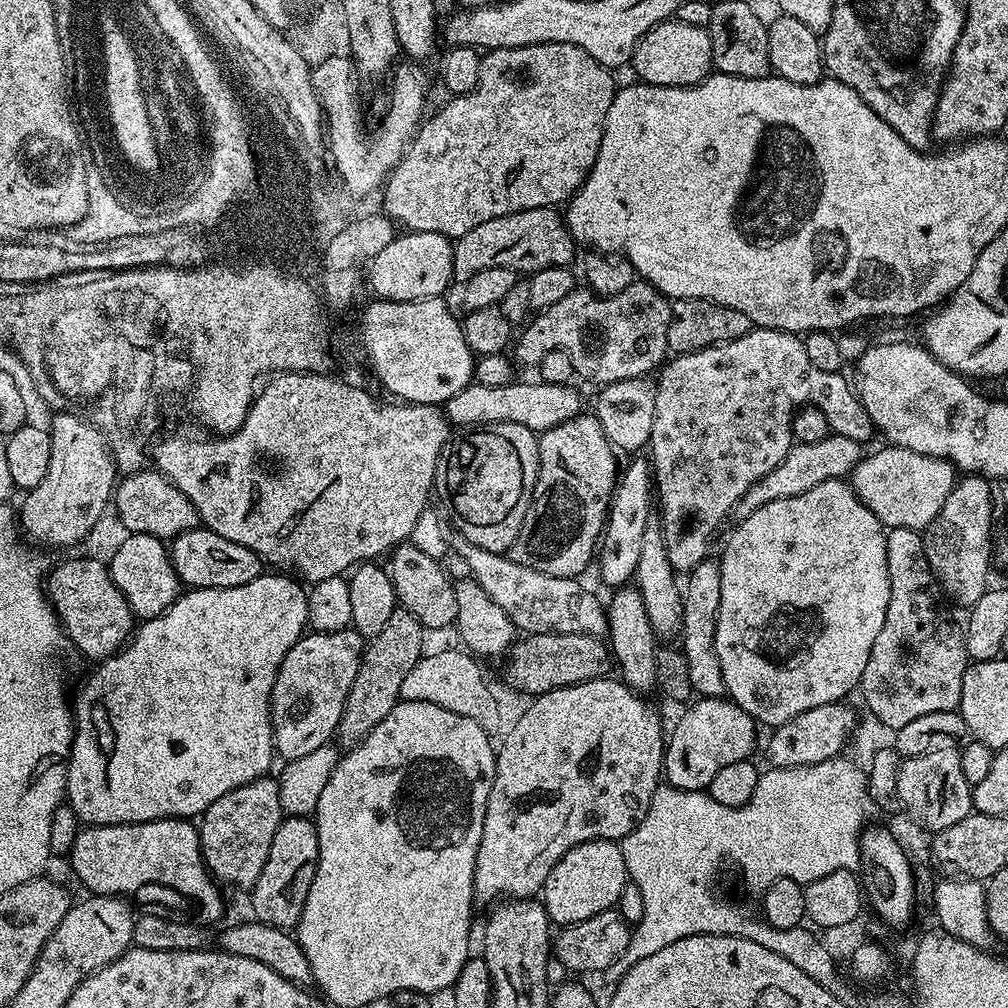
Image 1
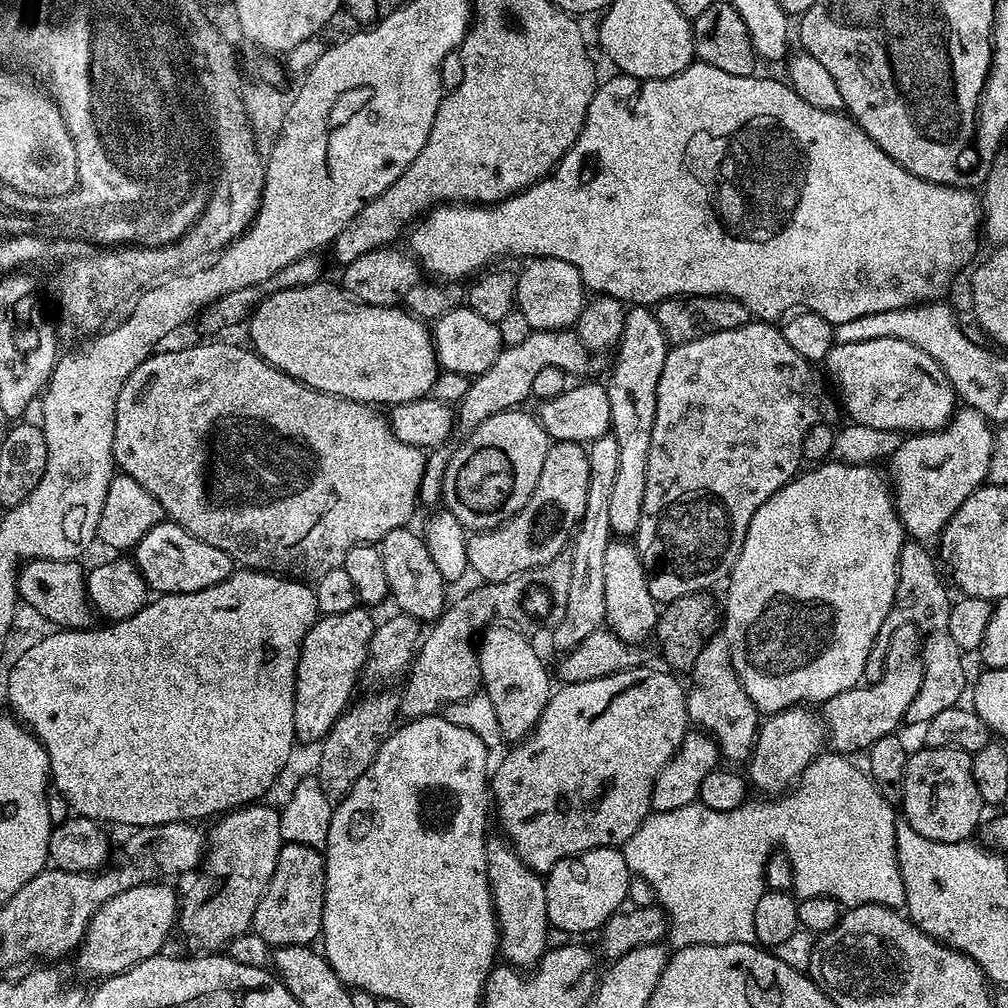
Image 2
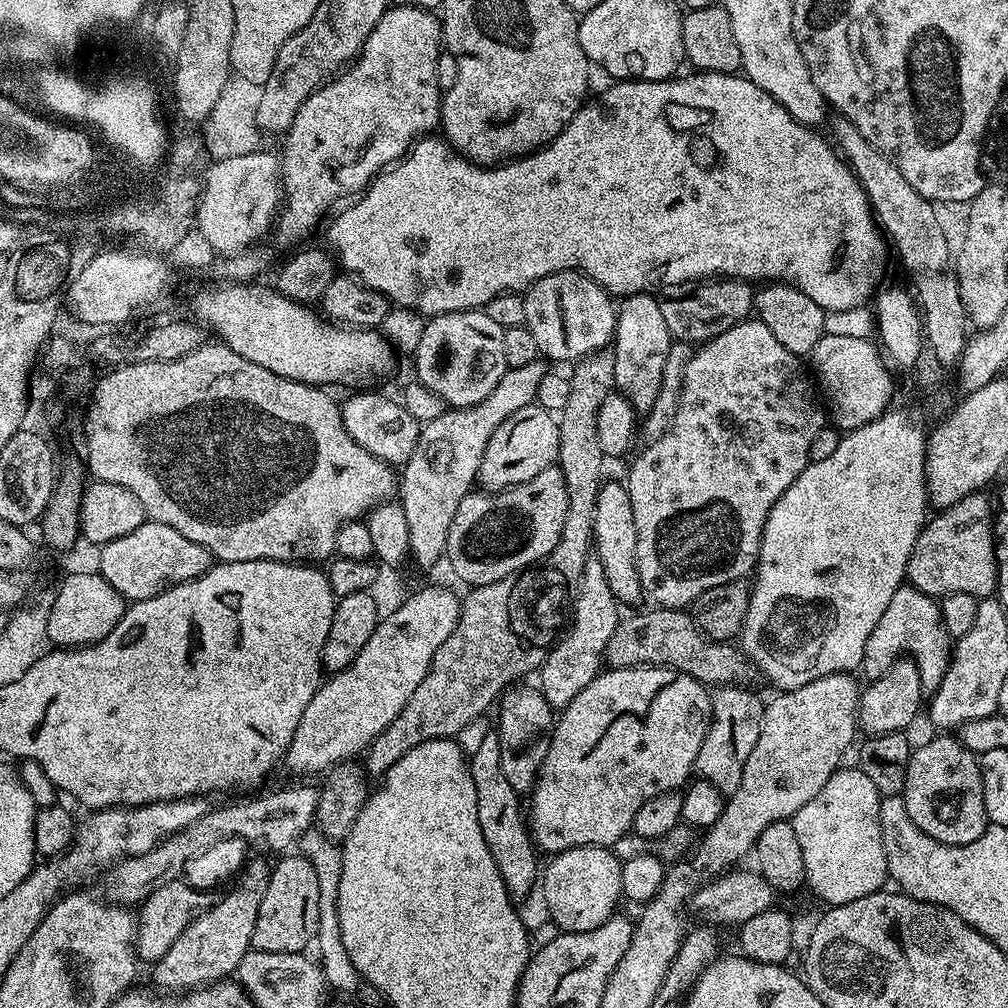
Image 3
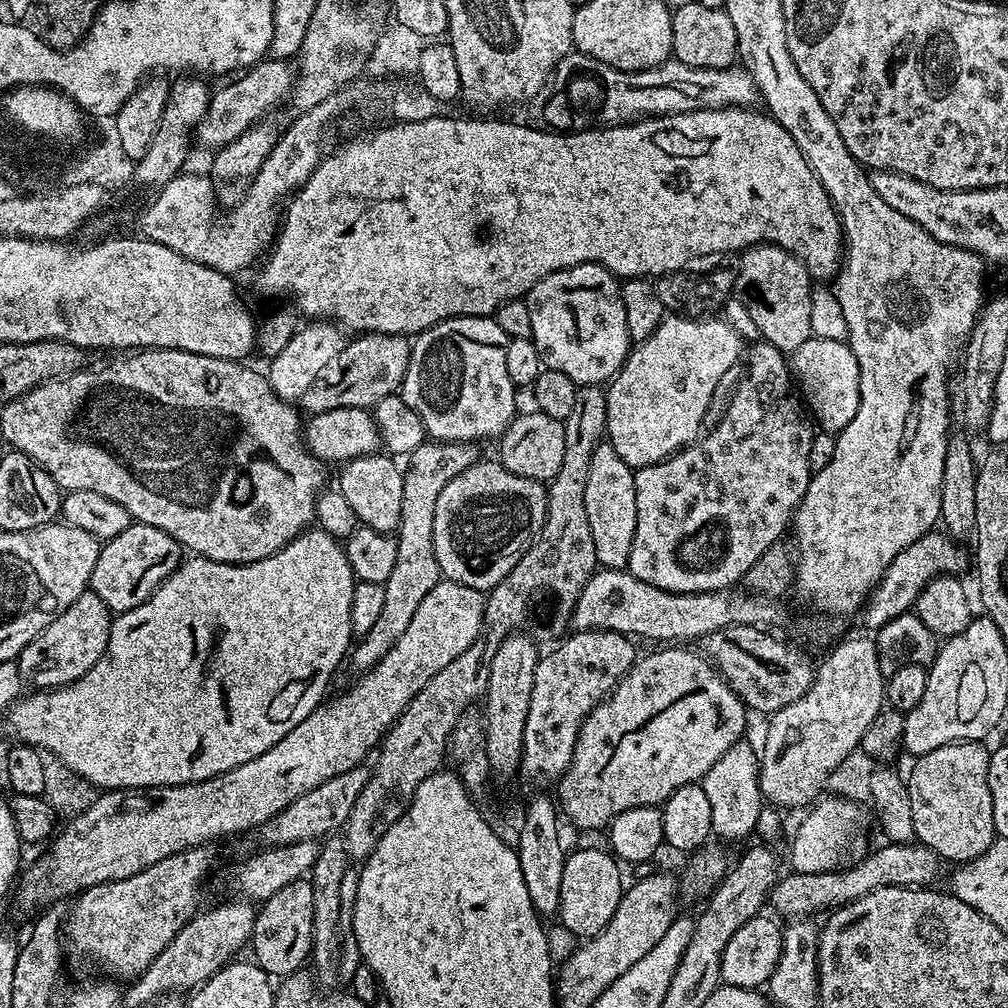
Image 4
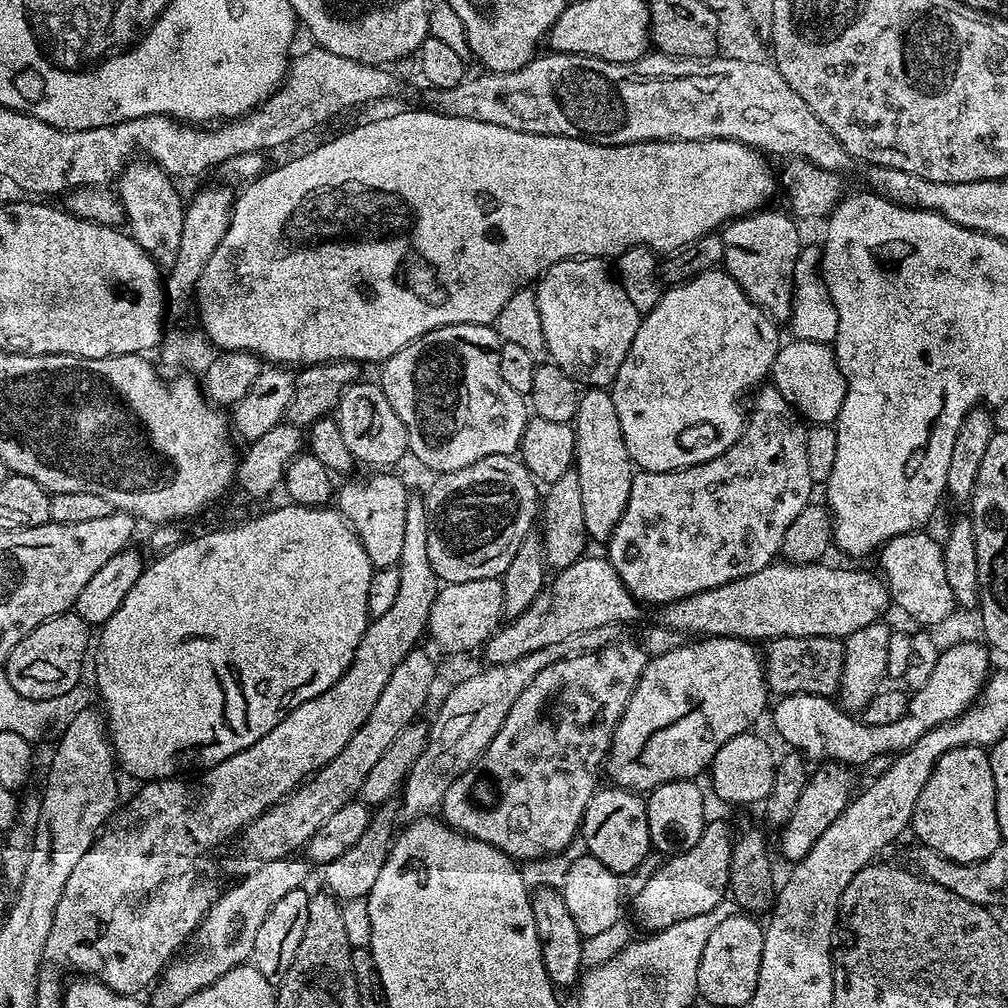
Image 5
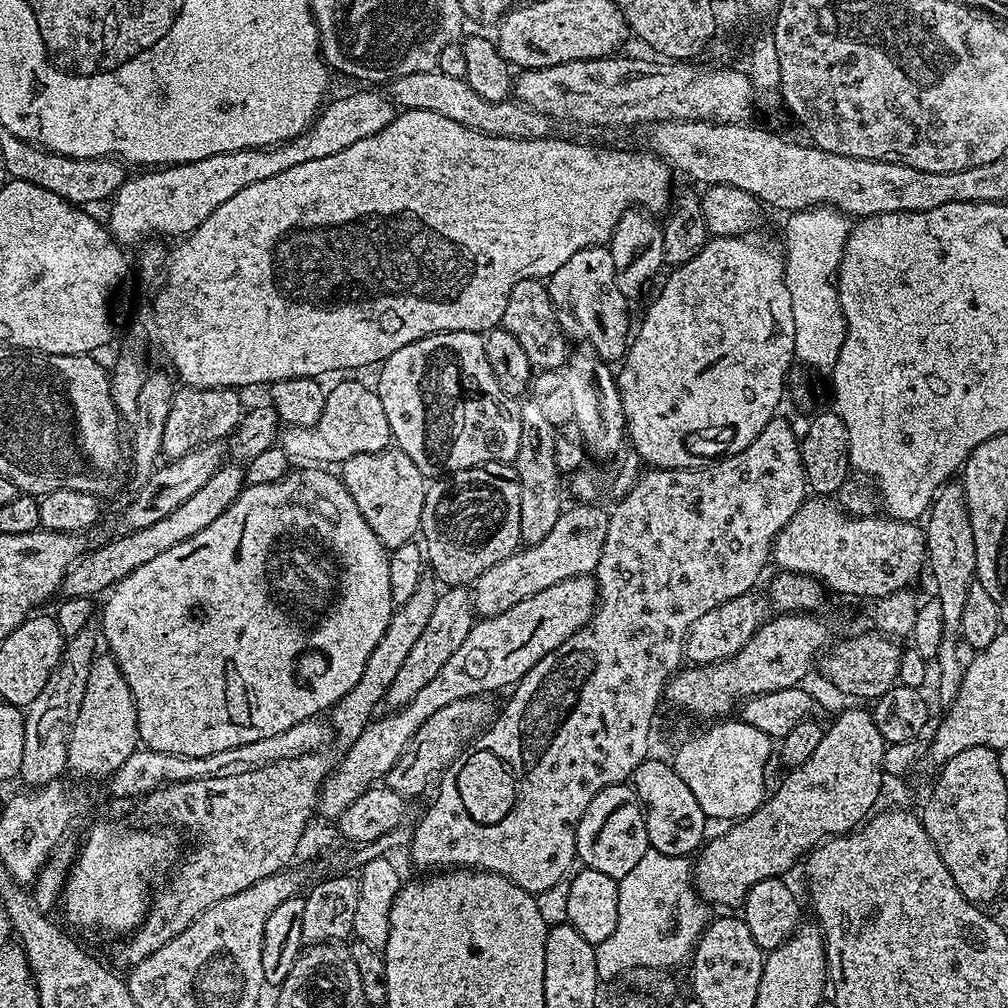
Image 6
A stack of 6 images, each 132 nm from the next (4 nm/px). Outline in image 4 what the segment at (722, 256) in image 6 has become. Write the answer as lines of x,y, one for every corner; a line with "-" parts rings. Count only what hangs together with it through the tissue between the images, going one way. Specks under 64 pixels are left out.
679,314
665,315
650,338
639,341
629,351
620,371
606,388
606,440
618,450
618,458
637,470
660,460
666,460
678,451
696,443
701,435
700,423
712,404
712,395
720,379
742,360
740,336
724,320
693,318

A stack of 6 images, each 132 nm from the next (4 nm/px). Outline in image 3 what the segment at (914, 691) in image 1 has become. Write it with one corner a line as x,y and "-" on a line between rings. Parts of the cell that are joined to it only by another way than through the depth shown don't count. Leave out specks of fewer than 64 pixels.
901,586
894,590
894,598
890,598
882,618
878,618
878,626
874,626
870,638
866,638
859,671
864,672
865,681
871,682
882,678
896,660
908,657
918,666
921,693
931,694
942,686
942,678
946,678
953,647
954,637
942,622
937,597
922,594
922,590
911,586

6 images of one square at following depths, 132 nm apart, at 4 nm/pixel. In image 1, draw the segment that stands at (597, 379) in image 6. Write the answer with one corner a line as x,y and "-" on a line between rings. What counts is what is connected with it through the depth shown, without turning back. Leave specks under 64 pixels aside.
620,586
615,589
612,601
606,604
610,656
620,663
619,679
623,680
633,692
648,694
656,688
656,650
658,637
653,632
646,614
646,605
636,586

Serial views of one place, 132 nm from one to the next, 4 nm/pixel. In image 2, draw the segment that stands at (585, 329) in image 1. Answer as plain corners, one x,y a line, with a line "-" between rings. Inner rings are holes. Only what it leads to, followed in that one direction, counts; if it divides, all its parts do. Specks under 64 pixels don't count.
532,331
526,342
509,348
501,347
498,358
481,376
475,377
469,383
466,394
458,405
458,424
464,430
477,428
486,418
499,412
516,410
521,407
524,399
532,396
534,378
545,366
558,366
563,372
576,378
584,378
588,372
590,353
580,341
575,331
537,332
-
576,375
576,376
575,376

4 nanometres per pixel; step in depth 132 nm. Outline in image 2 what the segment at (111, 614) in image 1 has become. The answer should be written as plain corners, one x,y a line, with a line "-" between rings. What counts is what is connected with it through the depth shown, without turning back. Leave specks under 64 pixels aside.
29,560
16,578
16,590
23,603
37,611
41,621
49,620
60,630
93,627
94,609
88,600
86,572
74,560

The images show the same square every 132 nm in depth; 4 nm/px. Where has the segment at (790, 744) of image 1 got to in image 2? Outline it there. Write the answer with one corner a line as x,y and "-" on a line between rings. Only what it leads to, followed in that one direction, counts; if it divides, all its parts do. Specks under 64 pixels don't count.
903,624
890,634
890,642
884,659
884,677
876,684
857,686
846,690
842,694
834,694
834,698
824,701
822,705
822,719
826,729
827,739
830,741
831,751
836,754
863,753
871,744
878,742
878,738
886,738
897,731
899,724
905,723
904,715
914,702
914,694
922,686
924,677
924,637
912,624

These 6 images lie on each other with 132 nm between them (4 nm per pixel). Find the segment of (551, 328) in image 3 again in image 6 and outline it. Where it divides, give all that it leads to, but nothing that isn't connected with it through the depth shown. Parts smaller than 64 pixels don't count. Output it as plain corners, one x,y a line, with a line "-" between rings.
607,247
578,250
570,258
566,258
566,262
562,262
562,266
558,266
558,270
554,270
552,276
547,277
546,283
550,298
554,302
554,310
558,314
558,322
569,341
579,342
594,349
602,359
609,362
619,361
627,353
630,343
629,301
622,294
622,290
618,290
618,282
614,274
614,258
608,253

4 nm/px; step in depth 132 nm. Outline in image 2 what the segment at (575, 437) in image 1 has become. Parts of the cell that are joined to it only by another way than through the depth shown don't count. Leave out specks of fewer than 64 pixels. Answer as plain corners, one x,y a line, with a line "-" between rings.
561,440
549,443
538,486
534,486
534,494
528,499
526,506
522,506
517,516
512,516
499,528
467,537
469,569
476,571
481,576
481,581
497,584
509,580
519,572
548,564
561,556
569,547
570,534
580,527
583,512
586,510
589,486
588,448
582,444

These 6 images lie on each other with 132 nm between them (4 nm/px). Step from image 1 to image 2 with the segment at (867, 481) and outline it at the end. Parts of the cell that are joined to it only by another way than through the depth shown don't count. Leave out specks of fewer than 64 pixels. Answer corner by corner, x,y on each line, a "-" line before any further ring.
960,406
952,413
952,419
948,421
946,428
939,428
936,432
909,435
894,450
890,457
892,499
896,502
900,525
913,541
928,542
931,536
939,537
948,524
948,519
958,510
958,506
962,506
962,502
966,502
966,498
970,498
970,494
974,494
974,490
985,483
993,439
994,428
990,421
978,414
978,410

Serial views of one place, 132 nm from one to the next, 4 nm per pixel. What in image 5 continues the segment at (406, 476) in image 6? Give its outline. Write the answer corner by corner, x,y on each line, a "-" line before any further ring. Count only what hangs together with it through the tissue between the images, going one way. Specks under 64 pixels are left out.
380,470
376,476
365,480
352,480
349,484
339,485
334,496
334,504
341,516
348,521
366,550
373,569
395,568
402,558
402,541
406,535
406,506
410,499
408,488
393,473

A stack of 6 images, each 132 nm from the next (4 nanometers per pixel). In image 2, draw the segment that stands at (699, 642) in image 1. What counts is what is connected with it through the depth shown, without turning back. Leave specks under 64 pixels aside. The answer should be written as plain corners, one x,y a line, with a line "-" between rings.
713,634
702,646
702,654
694,662
690,679
696,685
687,689
688,718
697,729
703,730
716,741
721,757
743,761
752,751
756,733
762,723
761,713
757,712
750,694
742,690
742,682
734,670
730,658
728,639
723,634

